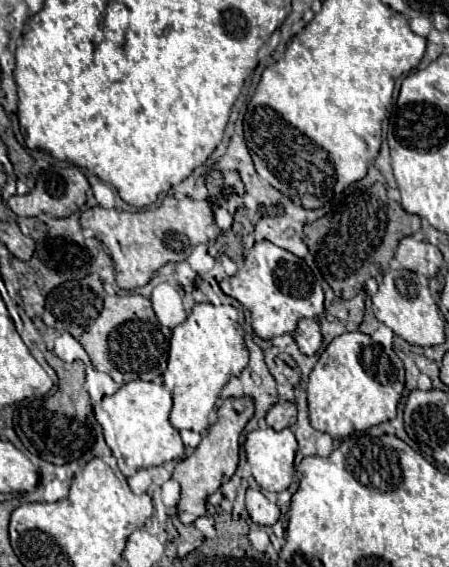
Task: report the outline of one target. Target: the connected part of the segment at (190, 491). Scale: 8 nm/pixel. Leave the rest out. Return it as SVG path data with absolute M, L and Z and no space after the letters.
M228 397L222 399L222 405L218 407L218 419L208 429L208 433L202 437L200 445L194 449L194 453L186 459L182 459L174 467L174 479L180 483L182 493L178 501L178 517L184 525L194 523L194 519L202 517L206 513L206 499L210 493L214 493L222 483L226 483L238 465L238 439L246 423L254 415L254 401L252 397Z

